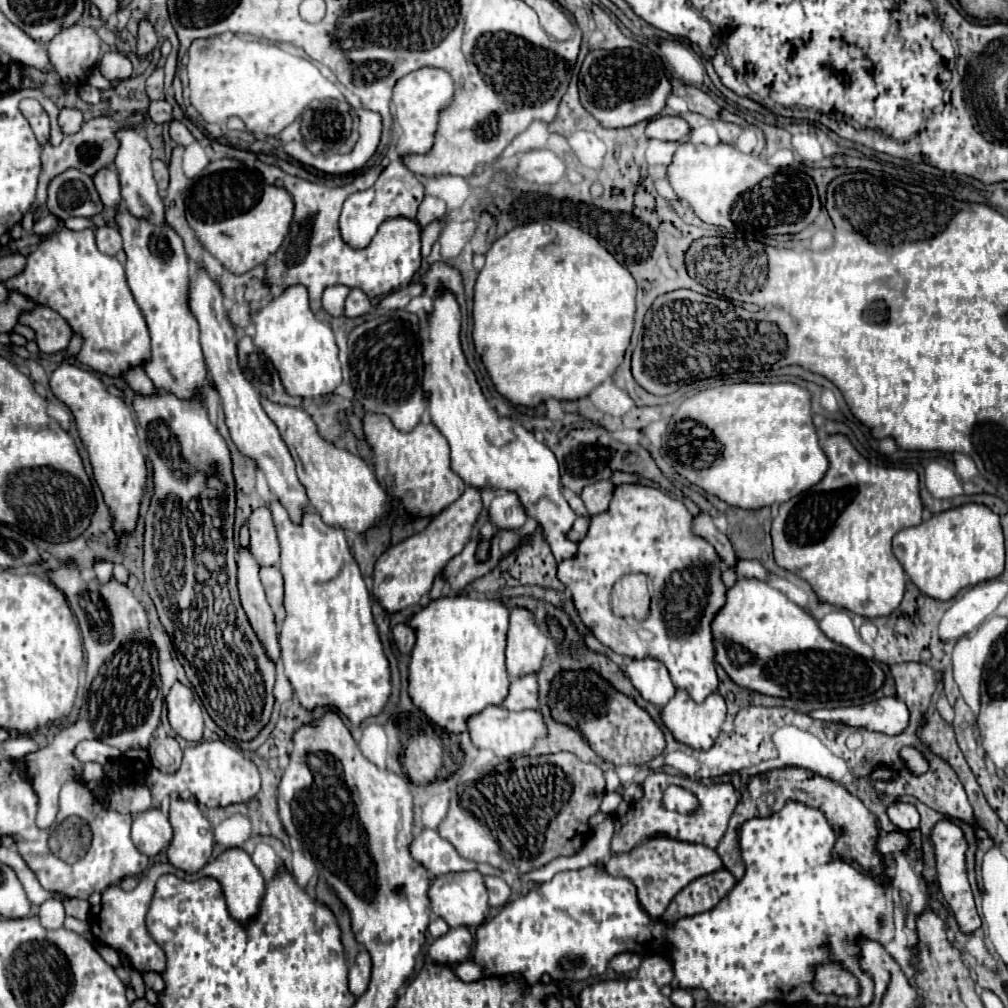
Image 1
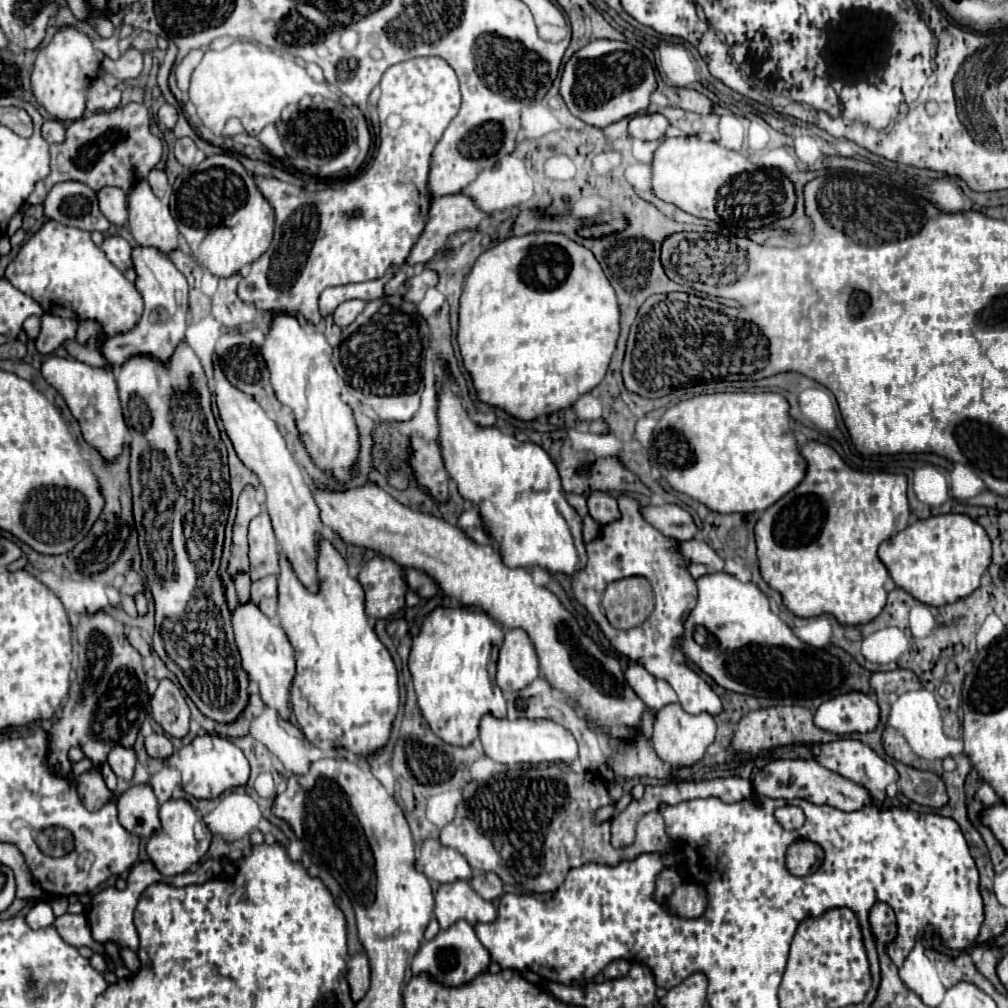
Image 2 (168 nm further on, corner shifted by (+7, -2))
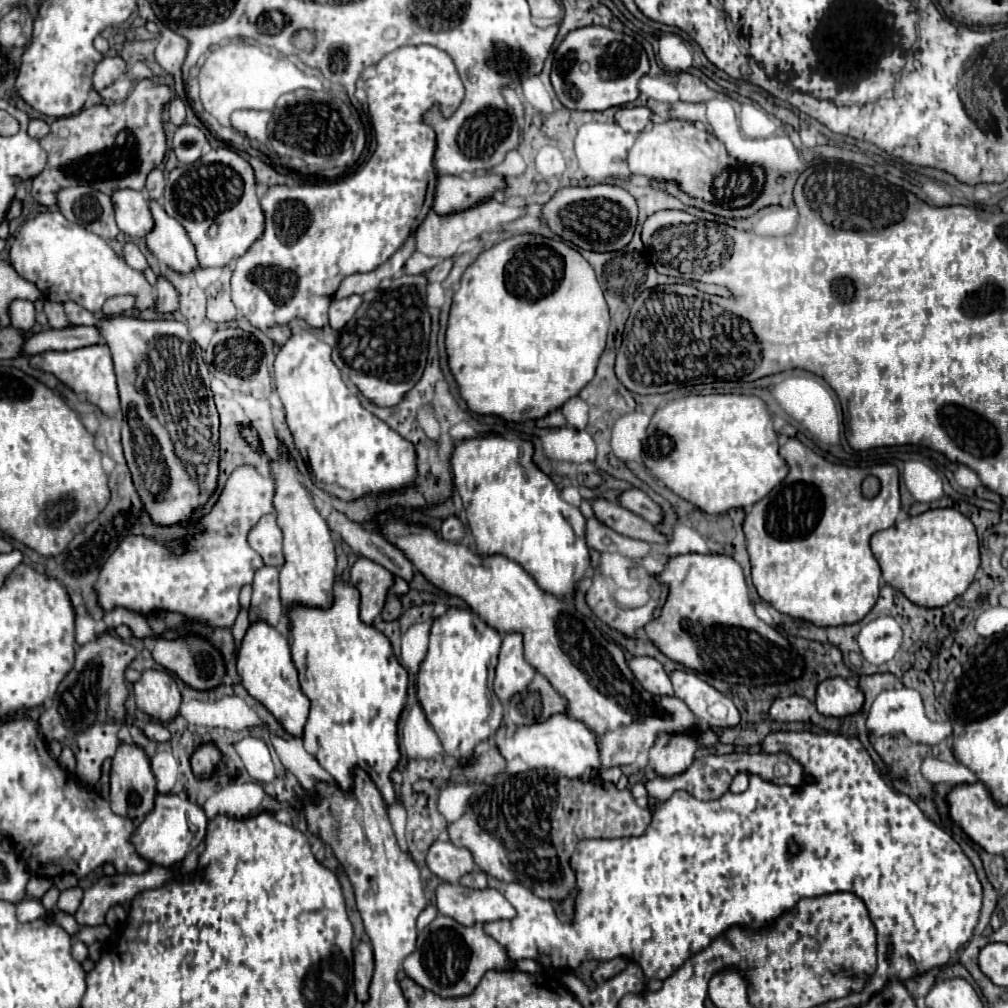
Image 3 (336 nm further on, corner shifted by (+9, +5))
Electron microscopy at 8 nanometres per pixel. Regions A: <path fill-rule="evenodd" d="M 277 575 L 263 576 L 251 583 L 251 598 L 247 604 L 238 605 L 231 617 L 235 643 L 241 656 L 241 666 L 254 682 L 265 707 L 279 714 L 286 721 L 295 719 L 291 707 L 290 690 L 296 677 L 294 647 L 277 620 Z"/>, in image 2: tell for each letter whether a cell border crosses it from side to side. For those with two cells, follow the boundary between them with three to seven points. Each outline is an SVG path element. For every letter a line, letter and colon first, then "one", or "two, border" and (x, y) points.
A: two, border (250, 601), (268, 617), (275, 620)

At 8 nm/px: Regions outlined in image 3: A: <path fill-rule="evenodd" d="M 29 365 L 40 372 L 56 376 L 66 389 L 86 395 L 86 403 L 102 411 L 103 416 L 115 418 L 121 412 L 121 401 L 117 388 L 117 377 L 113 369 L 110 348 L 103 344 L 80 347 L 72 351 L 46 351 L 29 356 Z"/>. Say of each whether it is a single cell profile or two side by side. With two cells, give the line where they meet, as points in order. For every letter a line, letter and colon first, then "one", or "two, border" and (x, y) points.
A: one

